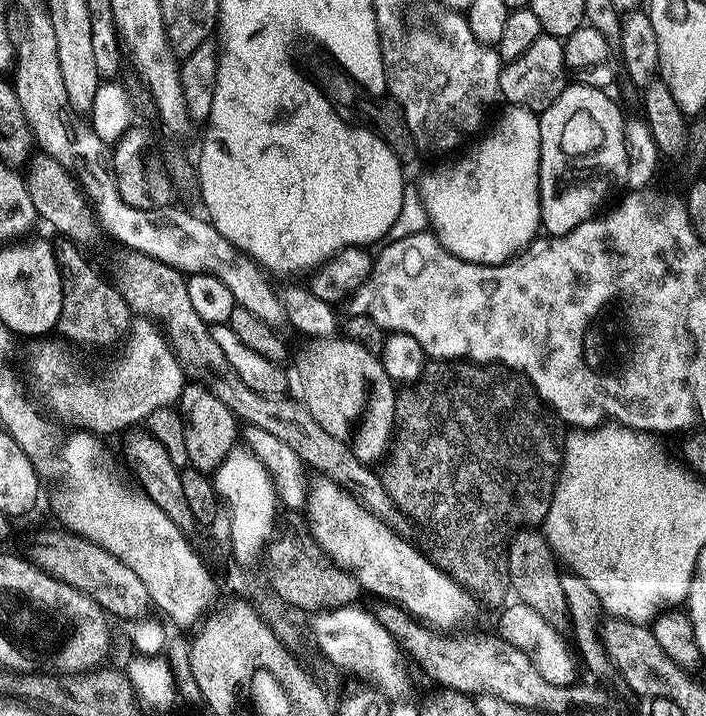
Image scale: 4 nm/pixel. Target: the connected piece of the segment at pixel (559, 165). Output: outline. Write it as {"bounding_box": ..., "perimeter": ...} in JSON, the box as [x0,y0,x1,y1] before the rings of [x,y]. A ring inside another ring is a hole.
{"bounding_box":[539,82,628,237],"perimeter":[[[572,82],[545,112],[539,113],[543,168],[540,174],[540,218],[543,231],[549,237],[565,236],[582,222],[593,219],[605,207],[604,199],[628,179],[628,143],[624,137],[626,116],[608,95],[605,89]]]}

